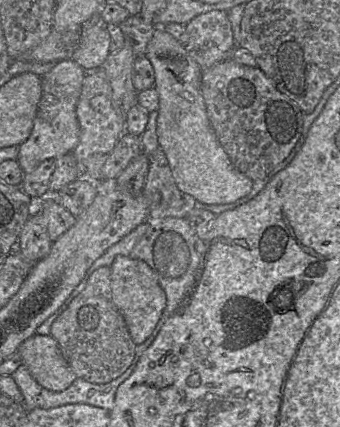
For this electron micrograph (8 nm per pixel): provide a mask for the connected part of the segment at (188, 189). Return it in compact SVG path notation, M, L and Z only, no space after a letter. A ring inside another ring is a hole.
M155 27L146 49L146 58L153 66L154 88L159 96L157 138L177 187L192 196L196 202L203 204L229 204L247 196L253 187L253 181L239 172L231 163L209 122L201 93L201 78L204 71L189 56L185 47L161 27Z

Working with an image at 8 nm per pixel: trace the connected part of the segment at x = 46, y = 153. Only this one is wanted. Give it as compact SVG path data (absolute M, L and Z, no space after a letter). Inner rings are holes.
M71 59L62 60L41 77L41 99L29 138L19 145L16 161L24 174L32 172L41 162L72 153L79 141L80 127L76 108L86 71Z

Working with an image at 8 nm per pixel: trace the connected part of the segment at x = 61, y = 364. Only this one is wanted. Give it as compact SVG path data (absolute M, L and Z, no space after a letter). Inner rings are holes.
M34 334L21 343L17 353L33 378L48 390L63 391L77 377L50 335Z

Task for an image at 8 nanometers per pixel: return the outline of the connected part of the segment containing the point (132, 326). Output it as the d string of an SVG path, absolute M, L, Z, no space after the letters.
M118 256L110 266L112 300L122 314L132 341L143 343L155 329L165 308L166 297L152 269L141 260Z

